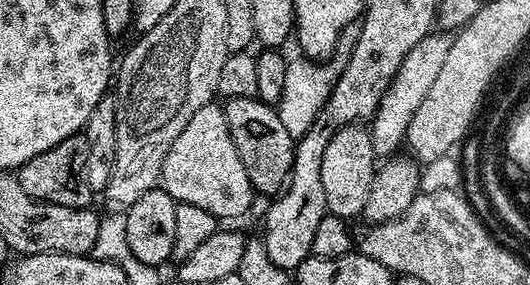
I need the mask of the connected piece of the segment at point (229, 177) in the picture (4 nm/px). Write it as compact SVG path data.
M216 101L201 106L199 112L187 120L187 128L175 136L175 144L171 144L163 160L160 185L174 202L195 204L195 208L211 212L218 220L241 218L248 212L255 191L228 131L227 116Z

